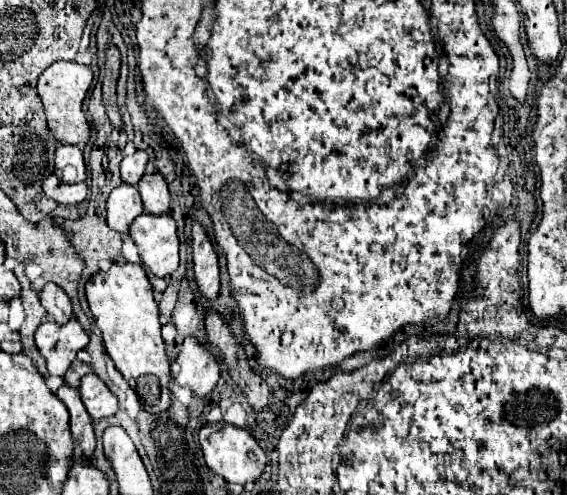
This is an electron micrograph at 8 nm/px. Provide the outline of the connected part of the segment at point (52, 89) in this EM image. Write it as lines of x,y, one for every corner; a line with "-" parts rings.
54,62
38,78
38,94
44,104
48,130
60,144
86,144
90,138
90,128
82,112
82,102
92,84
92,68
76,62

